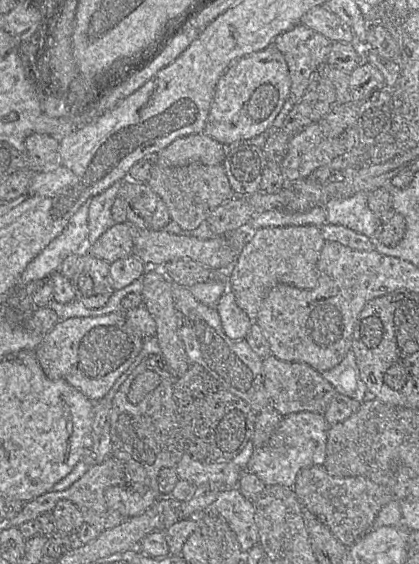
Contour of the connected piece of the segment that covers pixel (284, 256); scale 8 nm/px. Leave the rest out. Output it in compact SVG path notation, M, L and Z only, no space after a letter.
M313 225L265 227L250 234L228 270L227 283L237 305L252 323L255 323L264 297L273 286L286 284L304 290L317 286L317 262L325 242L319 227Z

